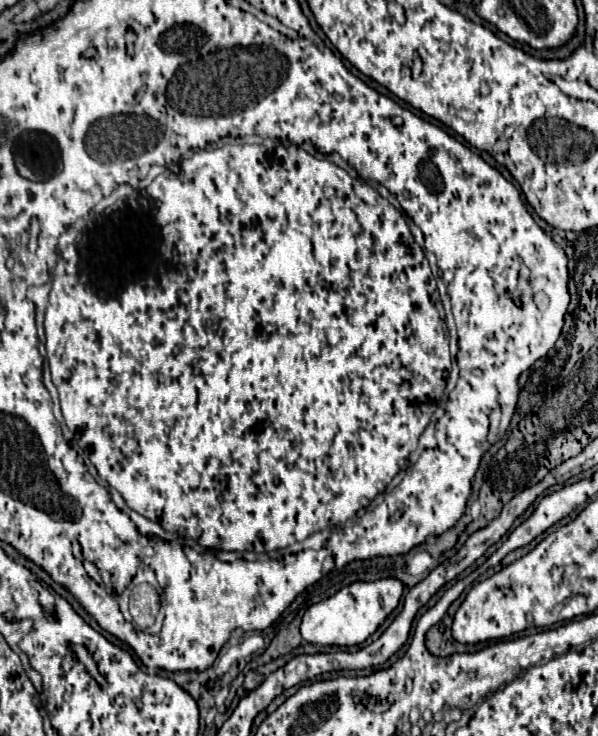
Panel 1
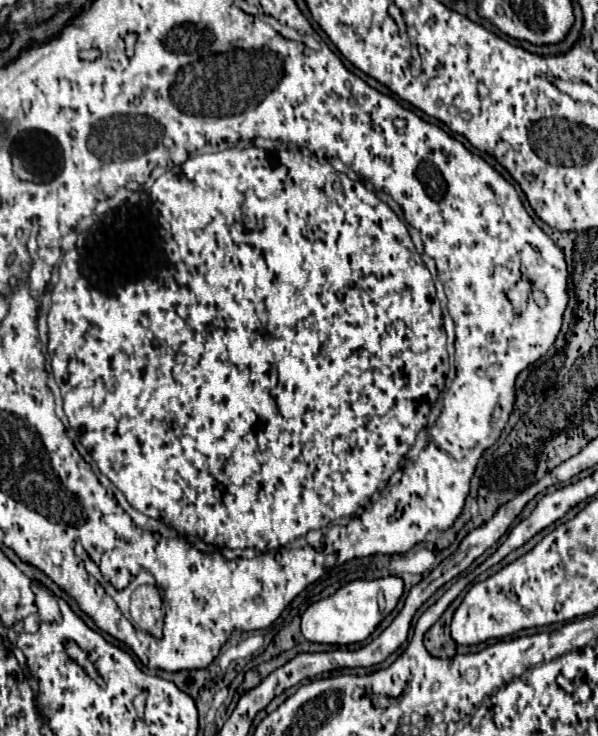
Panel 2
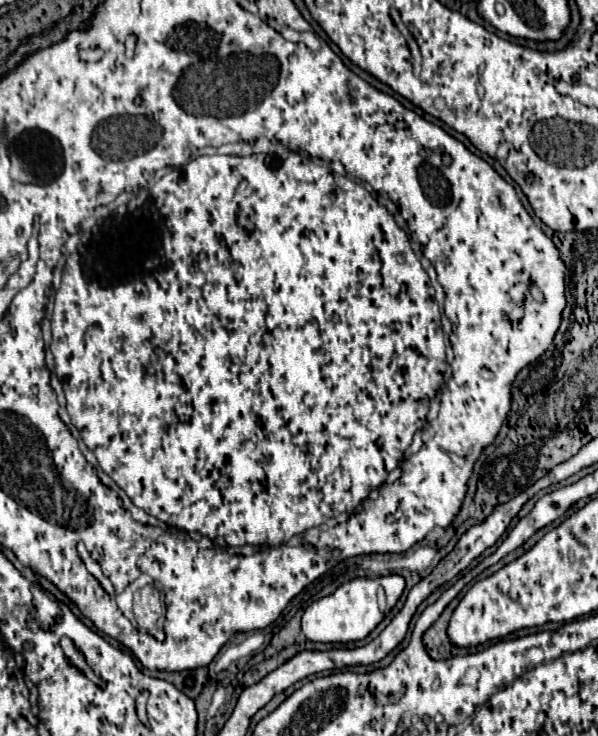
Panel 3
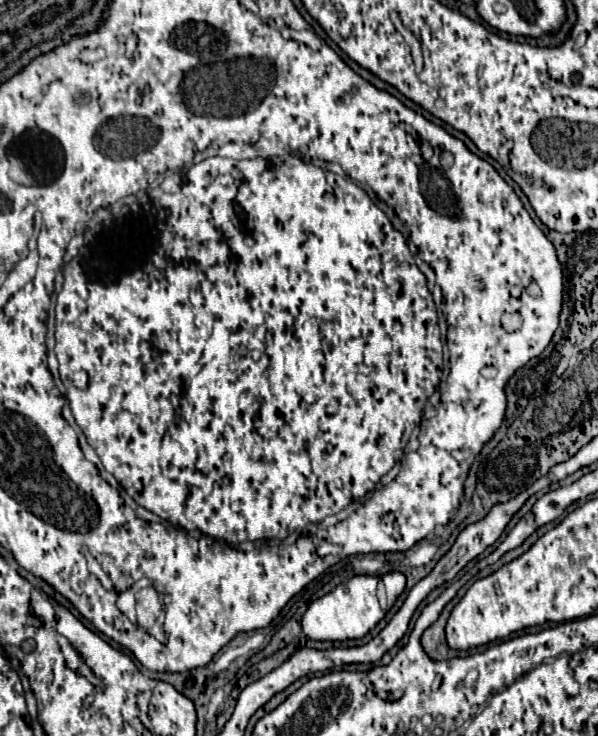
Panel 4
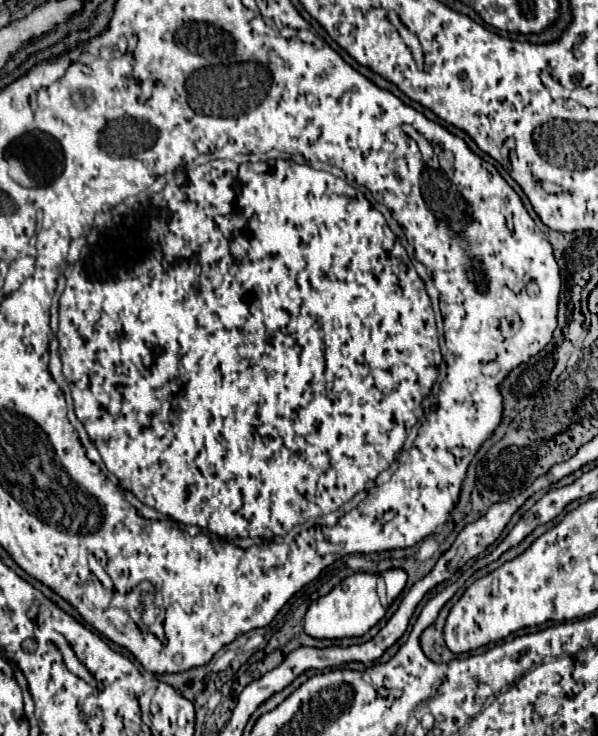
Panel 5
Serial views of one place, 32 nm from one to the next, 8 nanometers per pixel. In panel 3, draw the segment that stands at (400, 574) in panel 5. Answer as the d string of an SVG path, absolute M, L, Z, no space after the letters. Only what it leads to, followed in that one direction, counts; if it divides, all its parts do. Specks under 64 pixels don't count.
M388 574L382 578L354 578L342 584L334 594L320 598L306 608L302 616L302 632L312 642L354 642L366 638L384 618L384 612L380 612L376 600L378 586L384 586L388 608L392 608L404 592L404 578L400 574Z

